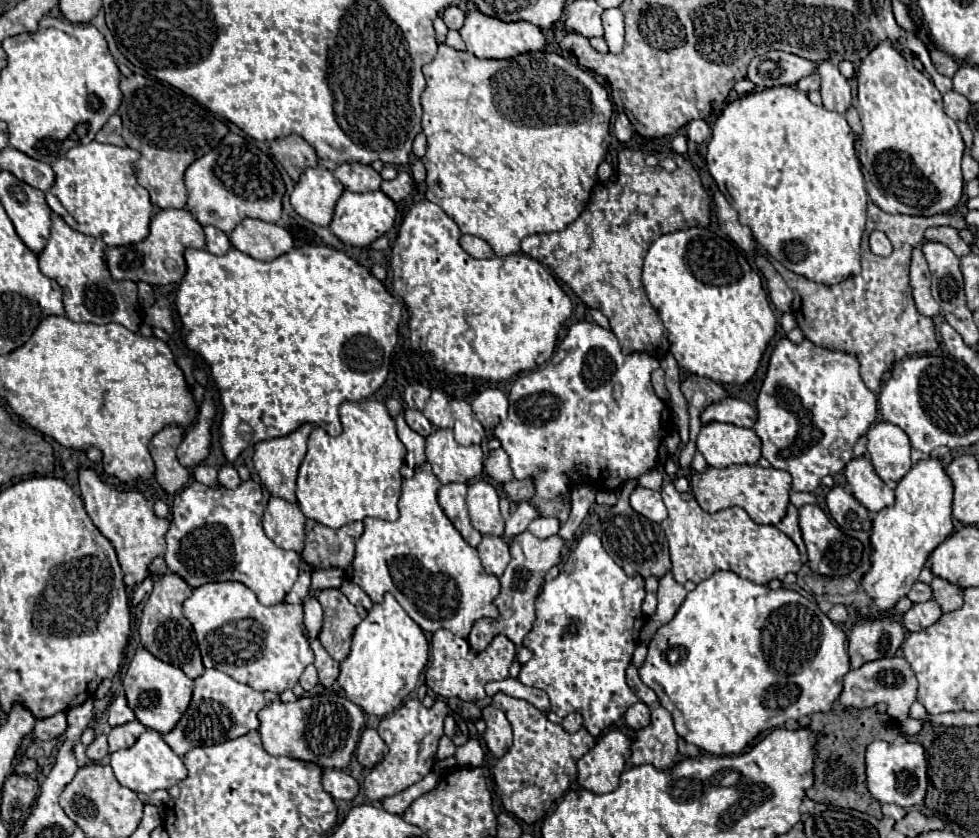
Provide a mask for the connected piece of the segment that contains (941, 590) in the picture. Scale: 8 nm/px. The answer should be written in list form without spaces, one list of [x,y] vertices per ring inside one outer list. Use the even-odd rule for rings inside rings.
[[[934,578],[930,582],[930,588],[932,588],[934,600],[940,604],[942,612],[952,612],[962,606],[962,588],[954,586],[942,578]],[[954,596],[956,596],[956,606],[954,606]]]

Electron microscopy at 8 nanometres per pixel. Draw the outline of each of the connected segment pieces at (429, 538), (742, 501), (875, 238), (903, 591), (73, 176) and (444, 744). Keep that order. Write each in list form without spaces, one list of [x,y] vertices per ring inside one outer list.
[[[426,460],[410,480],[402,482],[398,500],[402,512],[396,522],[378,518],[364,520],[364,534],[356,544],[350,580],[362,586],[372,602],[382,602],[382,596],[390,592],[424,632],[434,634],[446,628],[466,638],[478,620],[496,620],[500,616],[494,604],[500,594],[500,582],[484,570],[478,550],[462,538],[442,512],[436,498],[440,486],[440,480]]]
[[[736,464],[726,470],[708,468],[704,474],[694,474],[690,480],[690,486],[696,500],[700,500],[700,508],[710,514],[730,506],[740,506],[748,512],[748,516],[756,524],[778,524],[784,518],[788,508],[790,482],[792,478],[786,470]]]
[[[874,232],[870,236],[870,250],[878,256],[888,256],[890,254],[890,240],[884,232]]]
[[[920,460],[896,486],[894,506],[880,510],[870,530],[870,566],[860,578],[860,586],[870,598],[870,608],[888,612],[910,592],[928,554],[952,534],[952,486],[936,460]]]
[[[96,140],[68,150],[66,156],[58,158],[58,162],[52,166],[56,172],[56,184],[46,192],[48,200],[54,204],[54,212],[60,214],[60,204],[74,218],[66,220],[74,230],[102,238],[110,248],[142,242],[148,236],[148,224],[154,206],[148,190],[142,188],[134,176],[132,164],[138,158],[138,150],[128,146],[120,148],[114,144],[100,144]]]
[[[442,738],[440,740],[440,746],[438,746],[438,758],[440,760],[444,760],[444,758],[450,758],[450,756],[454,756],[454,752],[456,752],[456,744],[450,740],[450,738]]]

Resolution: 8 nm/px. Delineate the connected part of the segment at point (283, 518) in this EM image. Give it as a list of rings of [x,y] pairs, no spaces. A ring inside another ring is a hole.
[[[270,496],[262,516],[262,526],[274,544],[282,546],[284,550],[300,552],[306,538],[304,522],[306,518],[294,502],[288,502],[280,496]]]

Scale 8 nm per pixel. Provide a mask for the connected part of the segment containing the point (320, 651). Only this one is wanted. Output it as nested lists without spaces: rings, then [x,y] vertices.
[[[304,628],[302,632],[304,632],[304,636],[308,638],[310,648],[314,650],[314,666],[316,666],[316,670],[318,670],[318,680],[320,680],[320,684],[322,684],[324,688],[330,688],[330,686],[336,682],[336,678],[338,678],[340,664],[328,656],[328,652],[322,648],[322,644],[320,644],[318,638],[310,638],[306,628]]]

